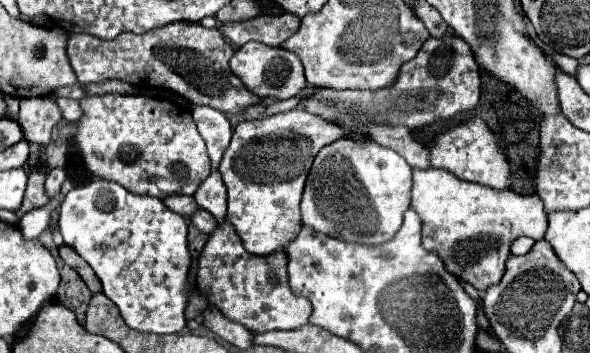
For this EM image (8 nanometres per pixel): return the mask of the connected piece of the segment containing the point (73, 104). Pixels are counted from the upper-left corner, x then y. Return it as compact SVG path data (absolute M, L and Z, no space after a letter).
M57 98L57 104L59 104L59 108L61 108L61 112L63 112L63 118L65 118L67 122L77 122L77 120L83 116L83 110L81 110L81 106L79 106L77 100Z

